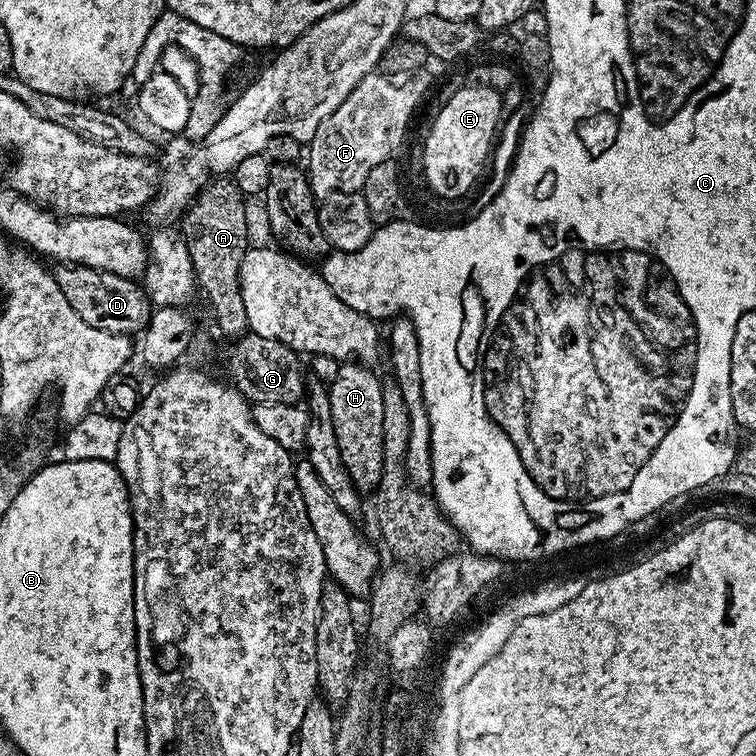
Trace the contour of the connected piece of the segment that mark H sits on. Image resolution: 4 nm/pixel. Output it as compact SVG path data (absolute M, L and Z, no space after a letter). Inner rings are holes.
M344 362L327 385L330 418L334 422L334 435L338 438L338 454L342 454L342 466L346 466L350 482L361 494L375 493L378 482L382 482L384 461L382 380L372 371L371 367L362 364Z

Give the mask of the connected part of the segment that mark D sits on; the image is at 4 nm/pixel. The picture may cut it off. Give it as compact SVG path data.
M63 262L53 267L52 273L70 306L74 307L75 313L88 326L105 330L106 333L131 337L143 333L148 327L152 303L147 292L135 279L99 271L84 264L68 265Z

